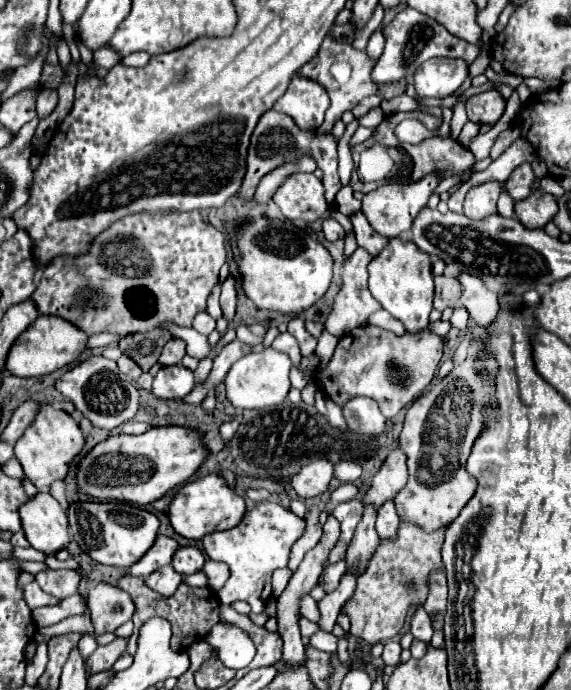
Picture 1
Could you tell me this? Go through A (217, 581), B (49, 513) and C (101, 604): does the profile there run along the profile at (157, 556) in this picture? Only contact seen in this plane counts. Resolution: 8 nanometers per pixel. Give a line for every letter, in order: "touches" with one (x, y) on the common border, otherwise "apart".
A: apart
B: apart
C: apart

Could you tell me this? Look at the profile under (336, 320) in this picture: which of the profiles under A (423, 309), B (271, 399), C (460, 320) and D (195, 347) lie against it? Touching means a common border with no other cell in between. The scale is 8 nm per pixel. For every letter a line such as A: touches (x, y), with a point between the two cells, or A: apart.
A: touches (368, 285)
B: apart
C: apart
D: apart

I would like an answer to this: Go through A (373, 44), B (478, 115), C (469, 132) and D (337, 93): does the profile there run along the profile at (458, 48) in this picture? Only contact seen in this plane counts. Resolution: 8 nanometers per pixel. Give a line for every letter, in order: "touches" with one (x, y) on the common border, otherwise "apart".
A: touches (384, 45)
B: apart
C: apart
D: touches (384, 82)

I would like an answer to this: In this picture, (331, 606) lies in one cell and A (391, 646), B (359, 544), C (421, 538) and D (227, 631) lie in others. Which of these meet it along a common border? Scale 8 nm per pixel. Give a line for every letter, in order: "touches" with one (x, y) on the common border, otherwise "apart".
A: apart
B: touches (354, 571)
C: touches (351, 594)
D: apart

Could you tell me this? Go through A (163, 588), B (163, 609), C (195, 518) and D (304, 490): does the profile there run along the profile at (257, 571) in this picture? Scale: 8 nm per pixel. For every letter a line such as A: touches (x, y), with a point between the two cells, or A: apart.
A: apart
B: touches (218, 598)
C: touches (225, 529)
D: apart

